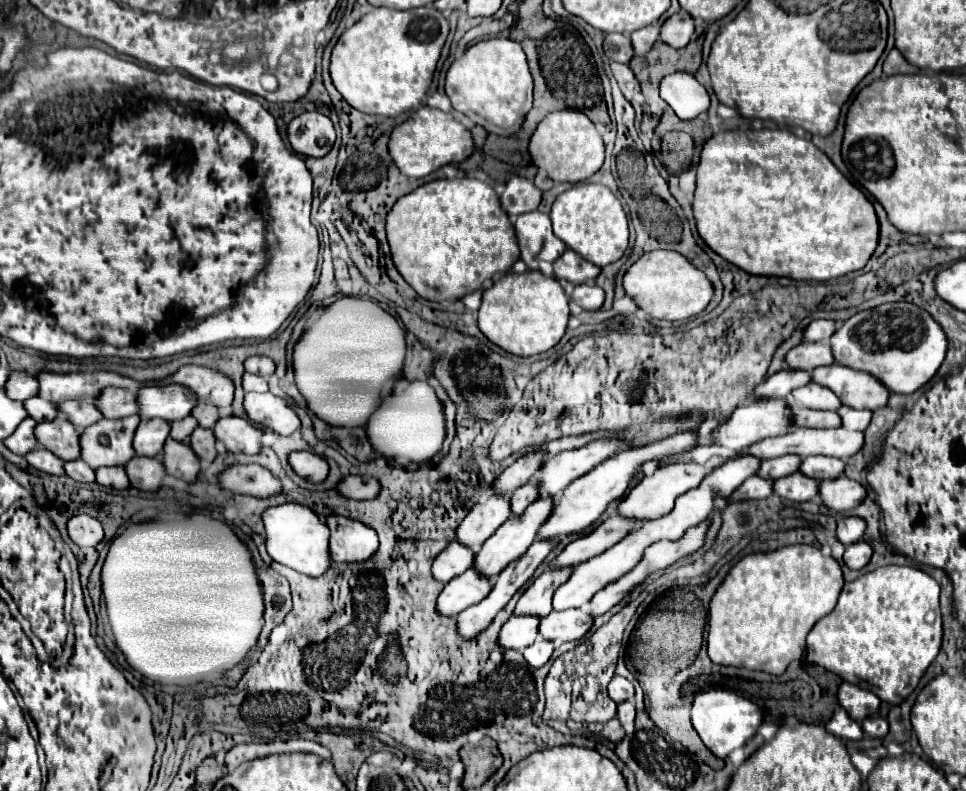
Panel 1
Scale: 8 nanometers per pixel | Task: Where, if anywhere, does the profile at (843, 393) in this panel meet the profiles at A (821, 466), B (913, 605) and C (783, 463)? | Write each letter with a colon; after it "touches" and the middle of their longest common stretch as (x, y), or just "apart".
A: apart
B: apart
C: apart

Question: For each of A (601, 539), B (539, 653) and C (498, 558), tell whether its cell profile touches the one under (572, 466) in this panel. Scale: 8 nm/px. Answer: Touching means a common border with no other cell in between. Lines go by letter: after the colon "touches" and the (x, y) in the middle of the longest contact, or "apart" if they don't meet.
A: apart
B: apart
C: touches (548, 495)

